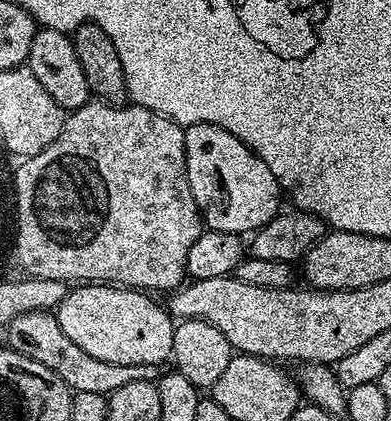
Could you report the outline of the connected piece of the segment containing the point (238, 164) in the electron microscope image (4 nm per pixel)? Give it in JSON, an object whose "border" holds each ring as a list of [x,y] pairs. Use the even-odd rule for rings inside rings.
{"border":[[[195,123],[184,126],[185,130],[185,170],[187,183],[191,187],[191,195],[195,195],[197,210],[206,230],[214,229],[224,233],[252,235],[262,229],[271,218],[276,217],[282,208],[283,190],[281,184],[271,175],[267,163],[259,159],[252,149],[248,149],[231,131],[211,123]]]}

